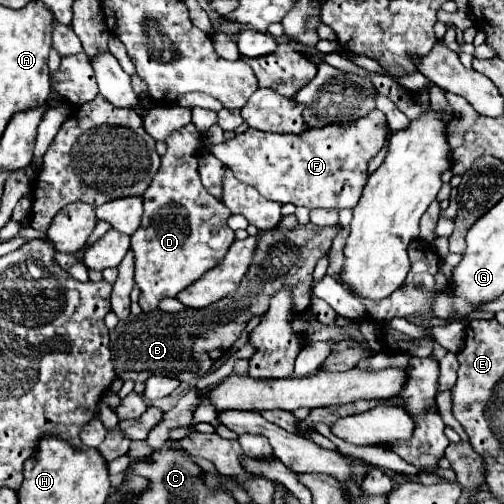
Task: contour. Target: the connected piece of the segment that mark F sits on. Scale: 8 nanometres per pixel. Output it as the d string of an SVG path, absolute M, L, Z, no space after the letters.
M376 109L356 123L308 129L300 135L248 129L230 141L214 145L212 155L218 157L238 181L256 187L256 191L270 201L292 203L306 209L354 209L368 181L368 163L382 149L386 135L386 117Z

